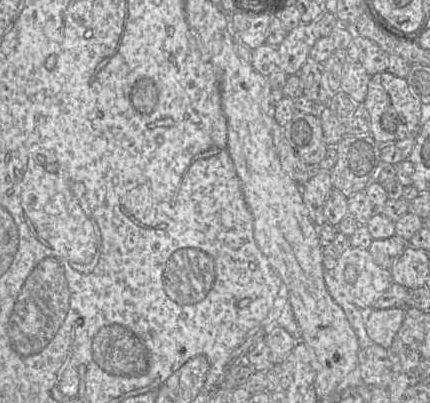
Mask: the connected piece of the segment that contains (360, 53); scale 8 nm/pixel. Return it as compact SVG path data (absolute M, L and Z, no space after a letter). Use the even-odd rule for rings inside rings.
M355 34L346 53L349 61L359 62L370 75L387 69L389 54L366 37Z

